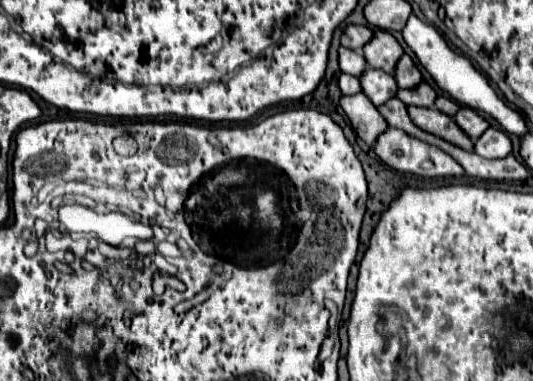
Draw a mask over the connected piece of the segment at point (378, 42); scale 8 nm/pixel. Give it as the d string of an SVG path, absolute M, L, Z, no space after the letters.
M374 28L374 36L362 48L362 52L364 52L364 58L366 58L368 66L380 68L388 74L394 72L396 60L404 54L400 44L396 42L396 38L390 32L384 32L384 30L378 30L378 28Z

